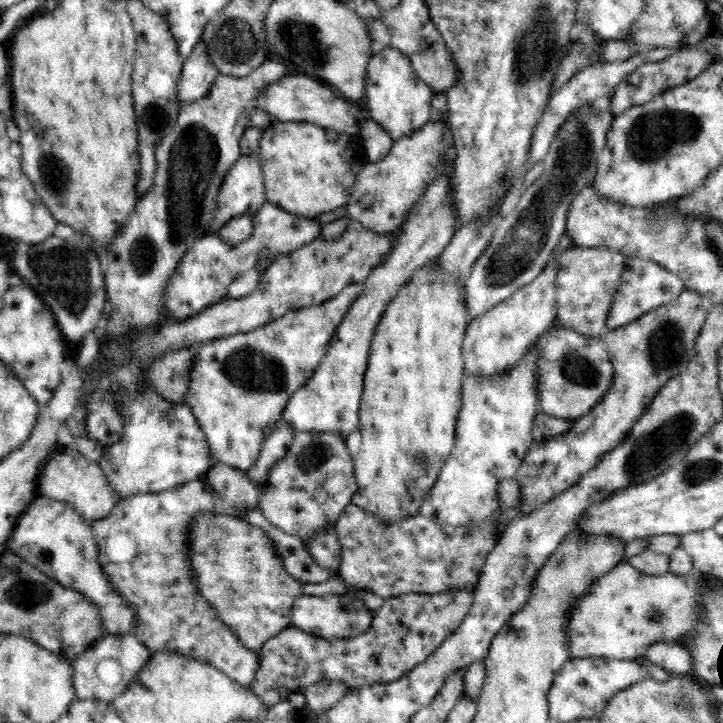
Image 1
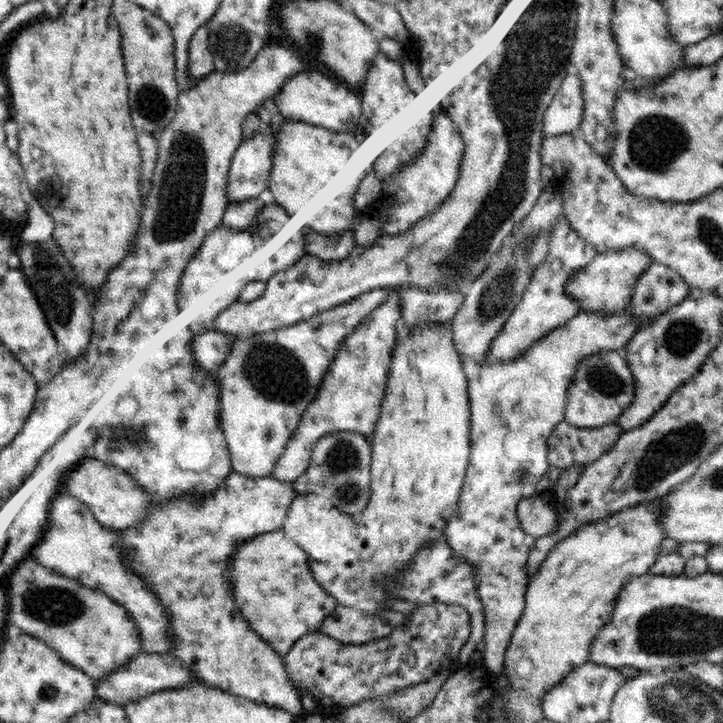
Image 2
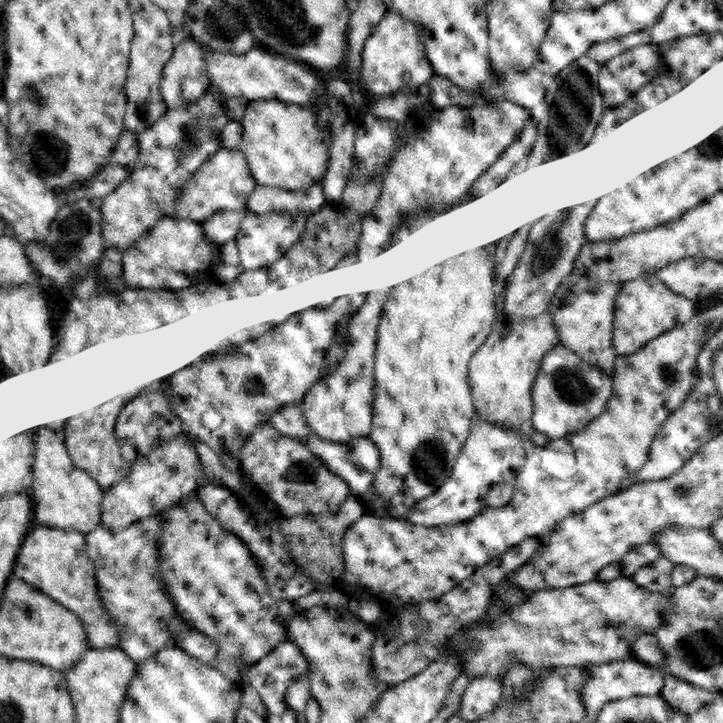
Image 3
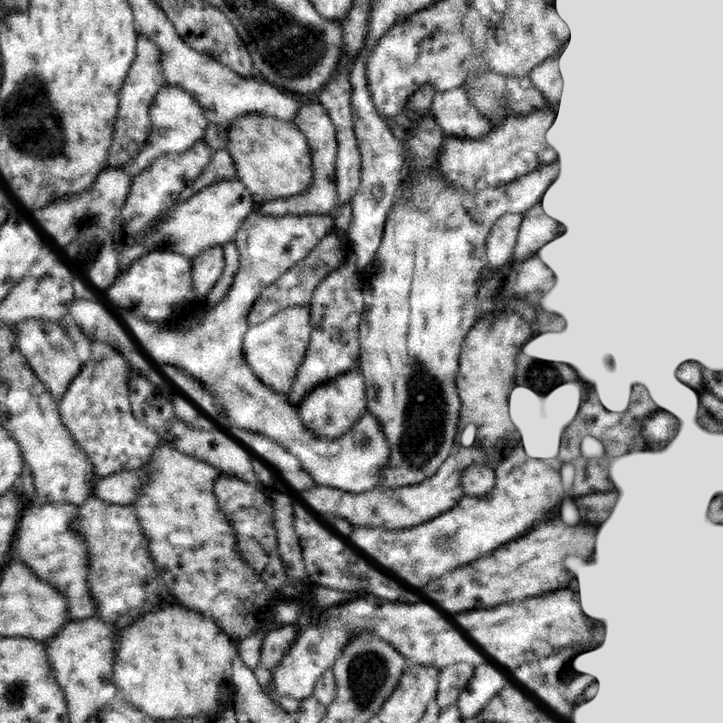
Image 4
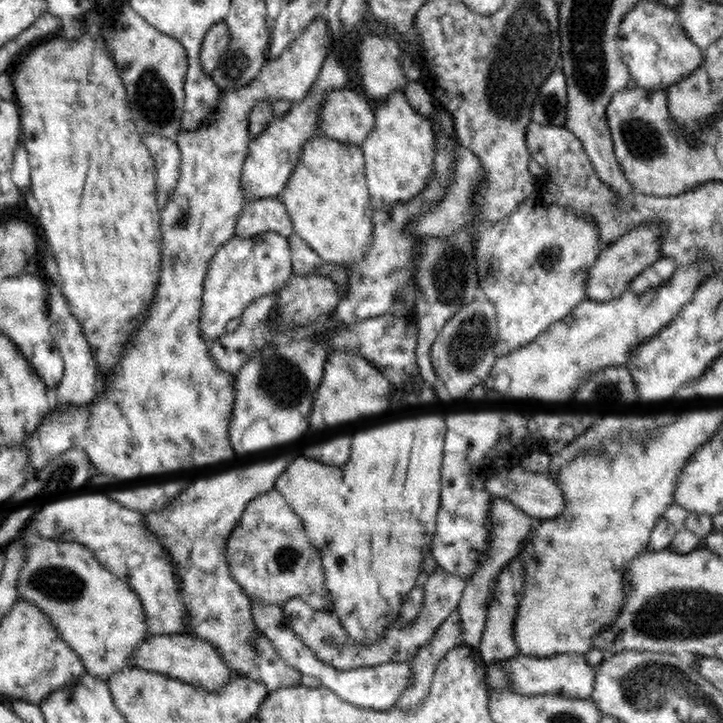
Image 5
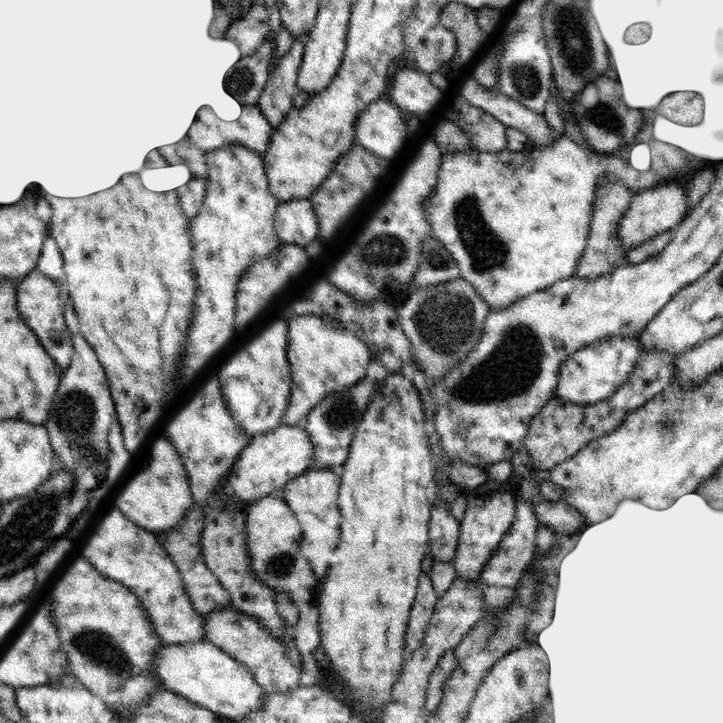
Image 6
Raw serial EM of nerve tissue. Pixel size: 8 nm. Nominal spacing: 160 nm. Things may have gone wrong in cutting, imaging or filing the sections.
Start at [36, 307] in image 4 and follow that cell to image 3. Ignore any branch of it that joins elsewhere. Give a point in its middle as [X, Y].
[7, 264]

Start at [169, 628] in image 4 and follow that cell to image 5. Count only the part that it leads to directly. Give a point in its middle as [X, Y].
[163, 712]

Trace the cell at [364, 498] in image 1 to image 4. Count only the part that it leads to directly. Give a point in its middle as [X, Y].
[418, 293]

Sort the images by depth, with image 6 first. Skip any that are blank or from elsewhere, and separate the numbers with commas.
6, 5, 2, 1, 3, 4

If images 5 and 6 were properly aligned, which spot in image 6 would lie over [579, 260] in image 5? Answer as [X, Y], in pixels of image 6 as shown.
[567, 240]

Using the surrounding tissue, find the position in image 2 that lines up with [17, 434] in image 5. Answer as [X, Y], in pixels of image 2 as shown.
[13, 417]

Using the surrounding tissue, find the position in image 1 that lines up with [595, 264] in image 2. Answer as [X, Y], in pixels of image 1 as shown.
[585, 255]

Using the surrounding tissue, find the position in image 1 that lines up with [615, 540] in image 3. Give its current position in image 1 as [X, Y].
[611, 530]

